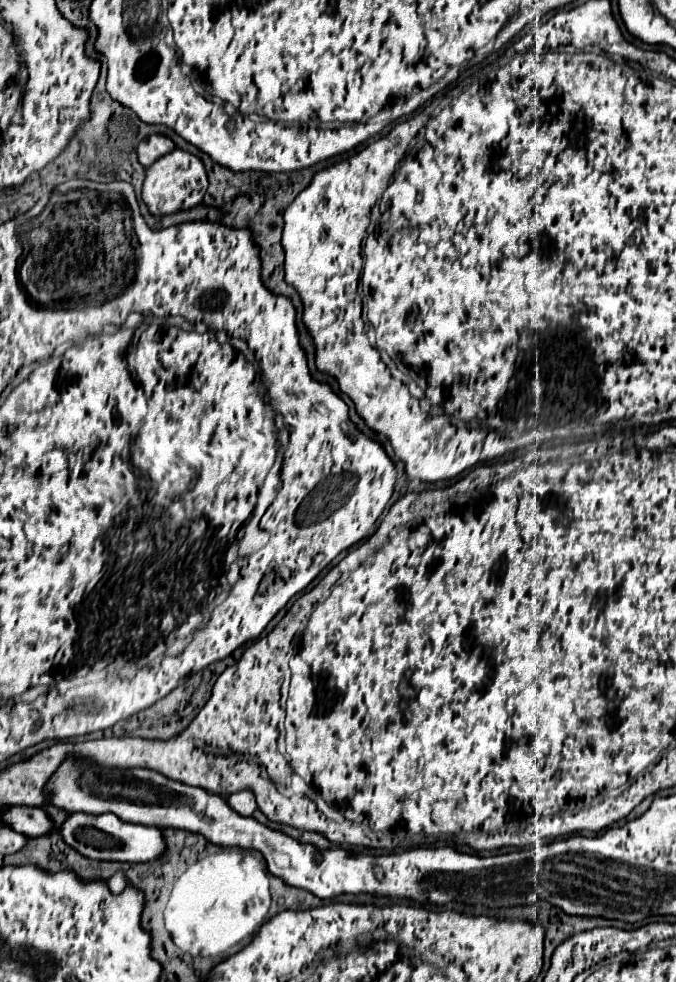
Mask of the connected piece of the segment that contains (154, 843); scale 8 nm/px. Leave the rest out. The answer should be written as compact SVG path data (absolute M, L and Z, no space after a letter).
M72 813L62 823L60 835L78 853L82 853L90 859L100 859L100 861L144 863L144 861L158 859L168 849L166 839L162 839L162 829L148 827L148 825L136 825L136 823L124 823L114 813L102 813L102 815Z

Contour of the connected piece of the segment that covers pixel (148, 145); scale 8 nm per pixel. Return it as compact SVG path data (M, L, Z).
M154 133L150 137L146 137L140 145L138 145L138 161L144 165L144 167L150 167L156 159L160 159L162 155L170 153L174 149L174 141L166 135L160 135L160 133Z

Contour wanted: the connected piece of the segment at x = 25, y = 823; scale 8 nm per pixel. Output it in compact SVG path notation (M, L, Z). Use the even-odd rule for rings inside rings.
M10 807L8 813L2 813L2 821L28 837L48 835L54 829L54 821L42 807Z

